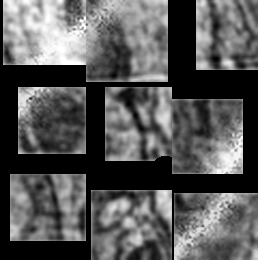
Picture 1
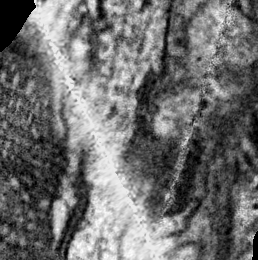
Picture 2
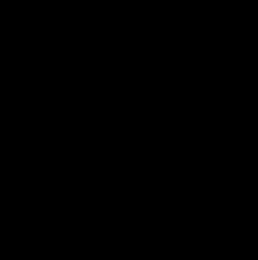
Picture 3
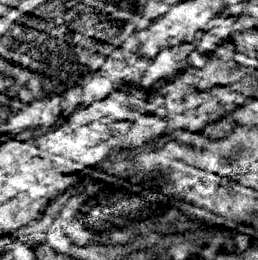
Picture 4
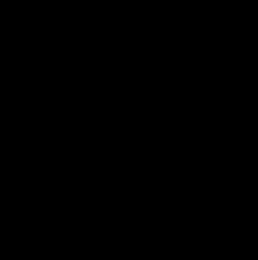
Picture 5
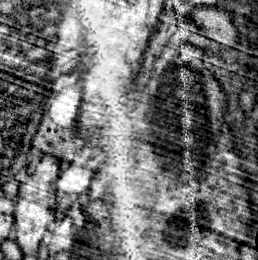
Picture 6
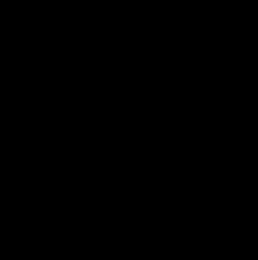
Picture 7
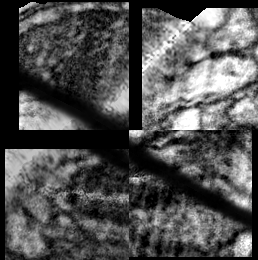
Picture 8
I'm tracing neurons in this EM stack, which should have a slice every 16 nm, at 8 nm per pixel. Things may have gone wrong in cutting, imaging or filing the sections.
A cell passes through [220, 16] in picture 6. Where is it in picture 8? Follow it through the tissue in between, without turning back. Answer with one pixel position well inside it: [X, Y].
[24, 237]

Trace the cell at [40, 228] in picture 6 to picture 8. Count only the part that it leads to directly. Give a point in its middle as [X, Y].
[216, 78]

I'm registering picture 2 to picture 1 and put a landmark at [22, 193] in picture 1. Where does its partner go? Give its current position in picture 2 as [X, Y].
[195, 43]

